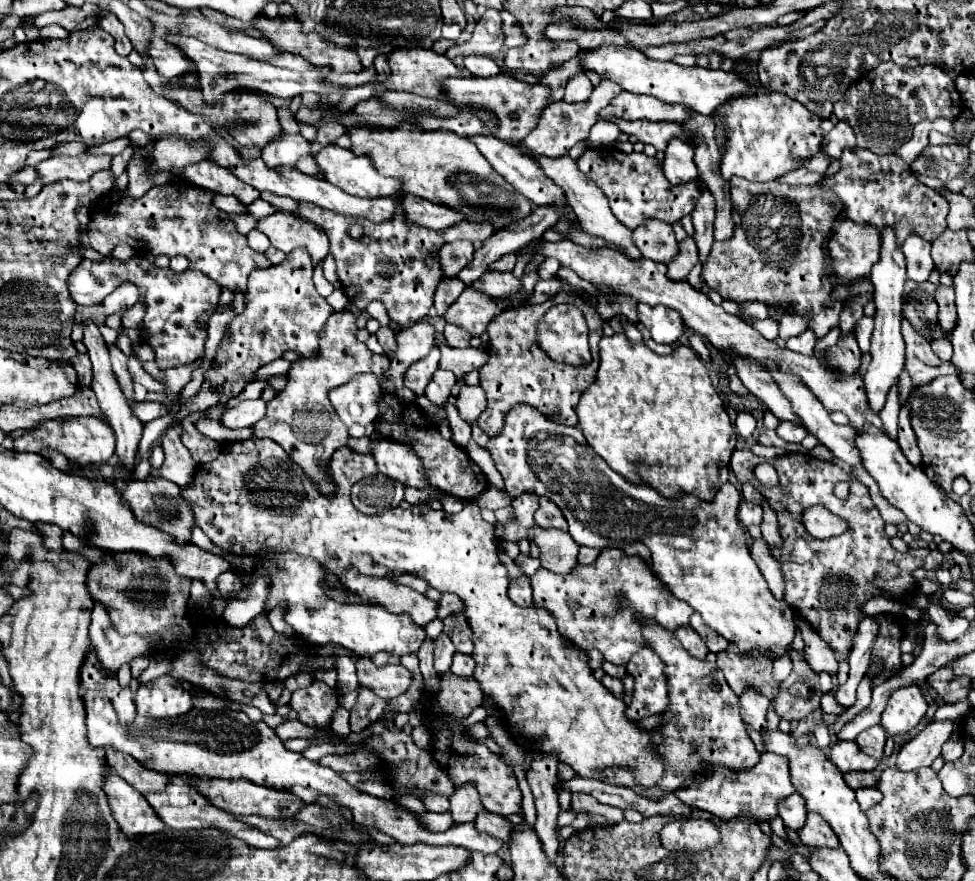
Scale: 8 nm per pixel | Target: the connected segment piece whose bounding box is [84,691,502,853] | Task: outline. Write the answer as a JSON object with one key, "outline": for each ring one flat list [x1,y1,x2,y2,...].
{"outline":[[86,691,84,693,84,707,86,707,86,729,88,729,86,737,88,737,88,743,92,747,106,747,106,745,116,747,118,751,126,751,128,755,132,755,134,759,138,759,140,763,144,763,146,767,152,767,156,771,170,771,170,773,176,773,176,775,186,773,186,775,200,775,200,777,216,777,216,779,228,779,228,781,248,779,248,781,260,783,264,787,290,789,304,803,314,803,320,797,328,797,340,809,348,809,352,813,354,823,364,825,368,829,378,829,378,831,390,835,400,845,416,845,416,843,458,845,458,847,464,847,468,851,482,851,482,853,498,853,502,849,502,843,496,843,496,839,492,839,490,835,476,831,474,823,460,823,460,825,450,827,448,831,432,833,428,827,424,827,424,823,420,823,420,819,416,819,414,811,400,807,392,799,380,799,380,797,372,797,368,793,360,793,356,787,348,785,342,779,342,775,338,775,336,771,322,767,318,761,306,759,302,753,288,751,272,727,268,727,264,721,260,721,260,723,252,721,242,711,230,711,230,709,228,711,202,711,202,709,194,707,192,711,188,711,188,715,180,715,176,719,144,719,144,717,140,717,138,723,136,723,136,739,132,739,130,735,126,735,122,731,122,727,116,719,116,711,114,711,110,699,104,695,104,691]]}

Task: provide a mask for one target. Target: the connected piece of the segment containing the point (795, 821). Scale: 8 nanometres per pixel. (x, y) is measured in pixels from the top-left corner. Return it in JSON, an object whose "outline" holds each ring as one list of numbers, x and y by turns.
{"outline":[[792,793,790,797,786,797,778,803,778,815,784,819,784,825,790,827,792,831,796,831,804,825,806,813,808,813,806,803,798,793]]}

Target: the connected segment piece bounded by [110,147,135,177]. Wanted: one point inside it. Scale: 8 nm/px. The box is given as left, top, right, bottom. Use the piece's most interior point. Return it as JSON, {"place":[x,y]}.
{"place":[119,163]}

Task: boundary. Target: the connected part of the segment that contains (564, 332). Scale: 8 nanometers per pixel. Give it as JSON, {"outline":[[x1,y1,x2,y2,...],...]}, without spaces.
{"outline":[[554,305,544,315,540,321,538,343,556,361,584,365,592,359,584,315,572,305]]}

